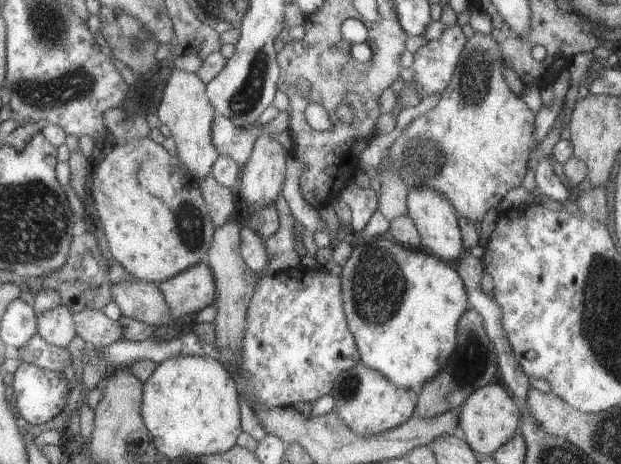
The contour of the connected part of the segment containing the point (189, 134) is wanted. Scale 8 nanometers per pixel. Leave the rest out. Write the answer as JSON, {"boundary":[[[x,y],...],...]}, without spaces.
{"boundary":[[[175,68],[171,71],[171,75],[165,81],[161,103],[155,115],[171,132],[170,137],[173,138],[177,147],[176,156],[186,166],[192,177],[196,180],[207,177],[211,173],[211,165],[219,157],[219,153],[211,143],[211,125],[215,114],[205,95],[205,85],[196,73],[187,73]]]}

